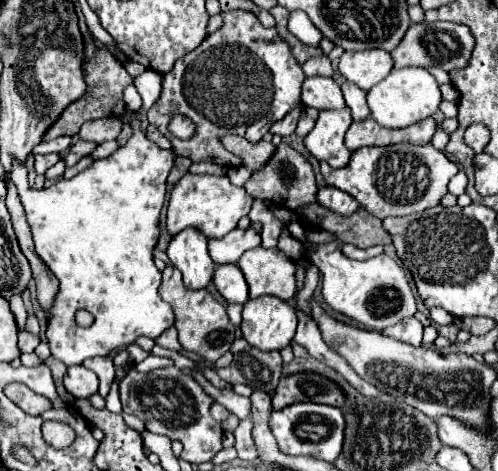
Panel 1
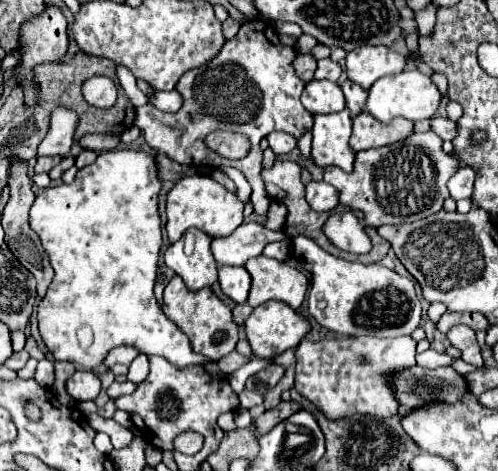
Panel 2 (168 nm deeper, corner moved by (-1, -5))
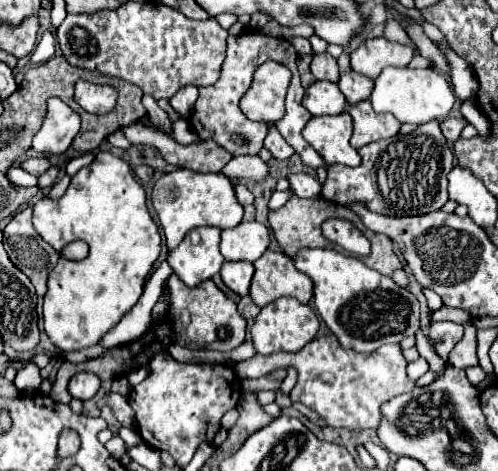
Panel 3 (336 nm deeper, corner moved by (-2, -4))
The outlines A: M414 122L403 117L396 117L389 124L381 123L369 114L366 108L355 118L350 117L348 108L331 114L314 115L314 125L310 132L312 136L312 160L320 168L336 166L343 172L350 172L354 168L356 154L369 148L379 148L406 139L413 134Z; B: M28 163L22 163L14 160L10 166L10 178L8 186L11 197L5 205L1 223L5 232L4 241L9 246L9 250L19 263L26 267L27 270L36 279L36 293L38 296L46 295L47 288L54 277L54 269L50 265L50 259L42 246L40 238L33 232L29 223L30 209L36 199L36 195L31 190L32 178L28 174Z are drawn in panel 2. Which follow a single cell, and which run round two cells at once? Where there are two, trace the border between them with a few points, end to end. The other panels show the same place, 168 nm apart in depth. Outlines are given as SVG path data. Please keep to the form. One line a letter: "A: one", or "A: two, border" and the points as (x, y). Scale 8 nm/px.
A: two, border (352, 118), (349, 146), (355, 154)
B: one

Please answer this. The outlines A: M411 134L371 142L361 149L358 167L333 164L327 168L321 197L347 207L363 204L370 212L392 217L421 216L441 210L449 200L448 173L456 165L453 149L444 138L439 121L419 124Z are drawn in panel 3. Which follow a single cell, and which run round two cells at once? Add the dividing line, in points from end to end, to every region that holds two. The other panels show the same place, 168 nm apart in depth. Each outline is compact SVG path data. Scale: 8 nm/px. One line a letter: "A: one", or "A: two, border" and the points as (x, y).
A: one

